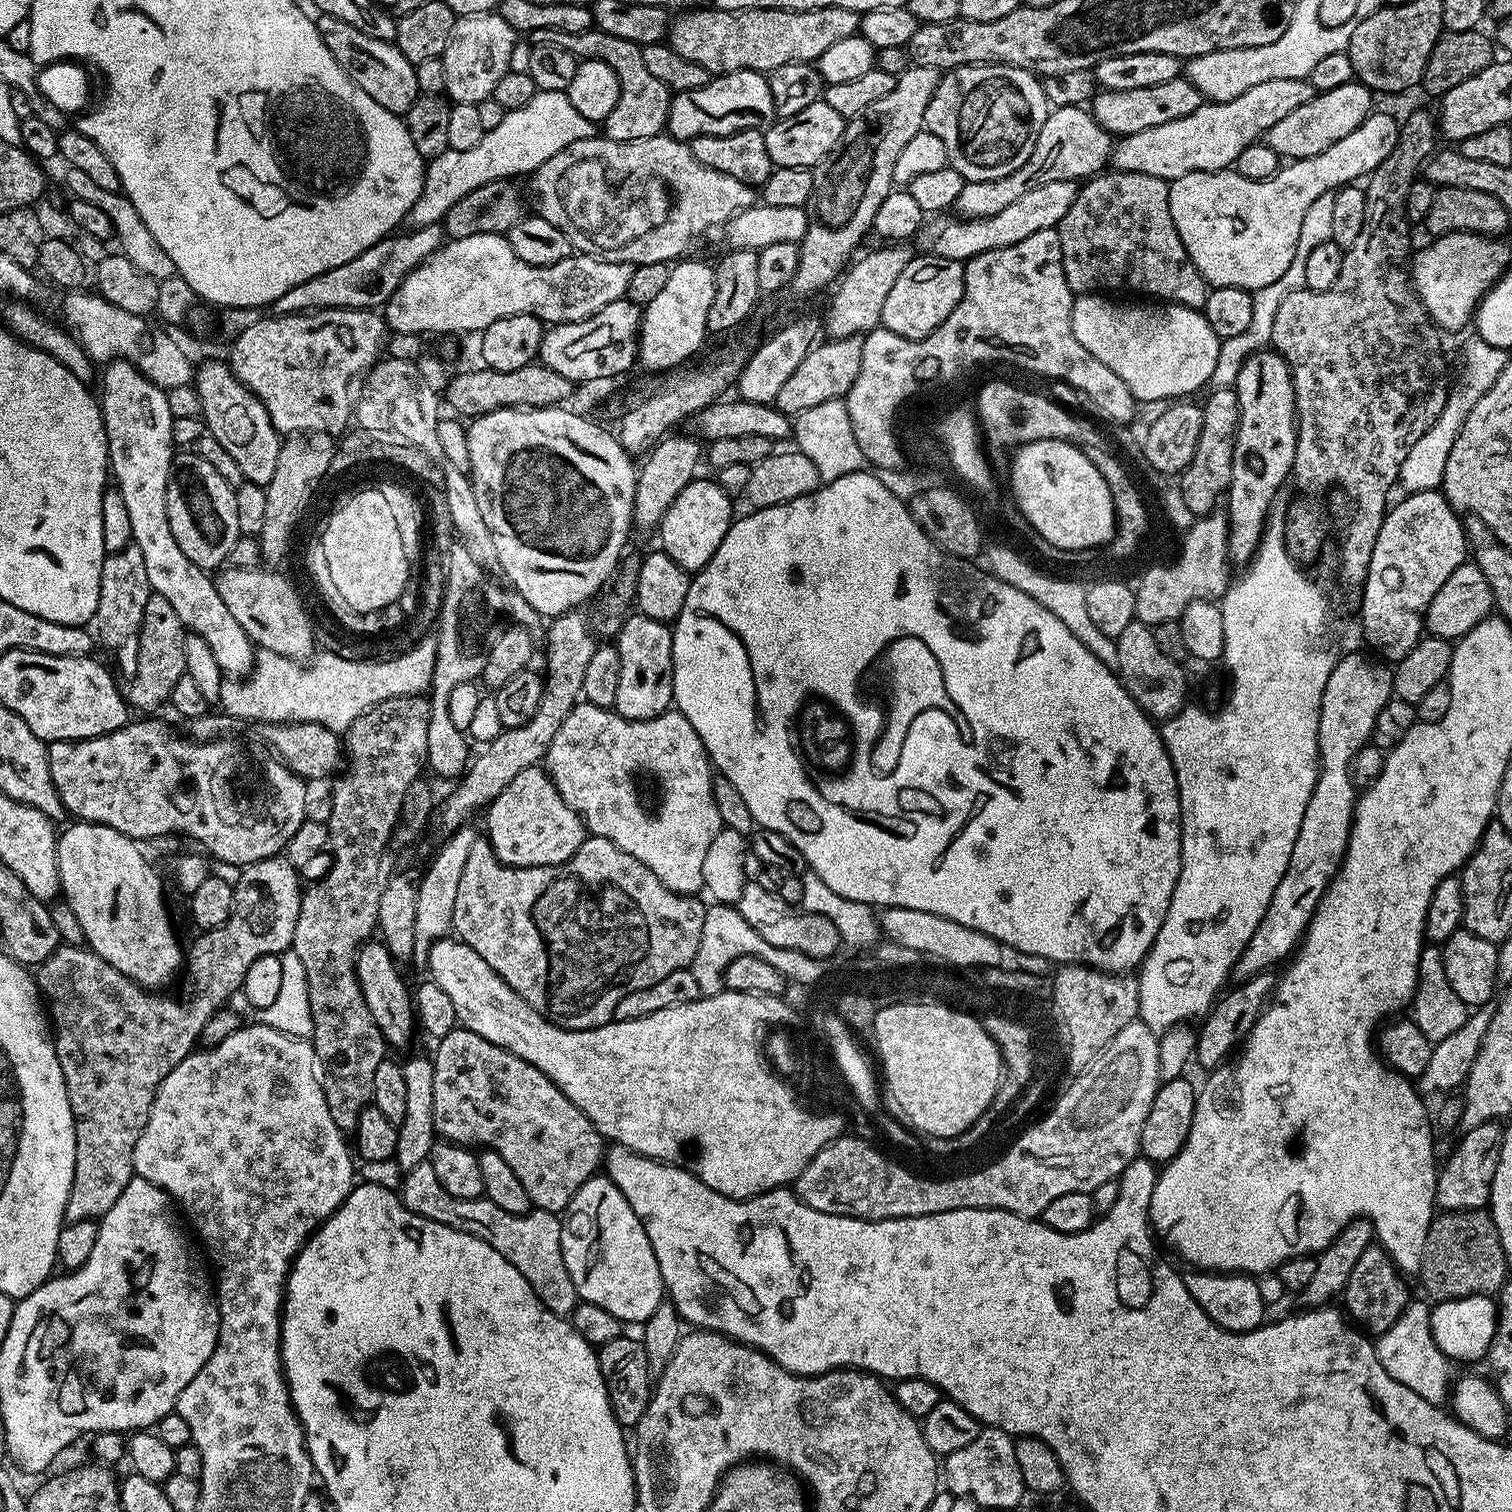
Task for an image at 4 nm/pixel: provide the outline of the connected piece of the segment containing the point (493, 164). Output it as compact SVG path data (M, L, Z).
M537 91L530 102L521 108L505 111L502 123L494 130L484 133L482 142L474 150L454 150L431 157L424 169L424 193L414 202L408 211L407 223L423 226L443 221L450 210L452 201L466 198L468 192L488 184L491 180L520 178L523 172L535 173L558 150L570 146L579 140L590 140L597 135L598 128L593 121L582 118L570 102L567 92Z

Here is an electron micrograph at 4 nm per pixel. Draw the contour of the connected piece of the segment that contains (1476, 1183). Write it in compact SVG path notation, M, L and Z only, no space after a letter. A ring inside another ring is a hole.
M1491 1120L1490 1122L1482 1122L1482 1126L1474 1126L1473 1128L1467 1129L1463 1133L1464 1137L1461 1138L1460 1141L1456 1144L1456 1149L1453 1150L1452 1153L1448 1156L1448 1161L1443 1161L1442 1167L1439 1169L1438 1175L1436 1177L1436 1202L1437 1205L1443 1211L1446 1212L1461 1212L1462 1210L1466 1210L1467 1208L1484 1208L1485 1205L1491 1201L1492 1198L1492 1183L1494 1182L1494 1174L1498 1170L1498 1162L1500 1161L1500 1147L1502 1146L1502 1142L1504 1141L1505 1134L1504 1134L1504 1124L1497 1122L1495 1120Z

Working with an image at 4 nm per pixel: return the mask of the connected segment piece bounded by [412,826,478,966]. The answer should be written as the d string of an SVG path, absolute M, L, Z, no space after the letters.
M472 826L459 828L451 833L441 848L440 853L428 864L424 877L418 880L416 905L414 906L414 950L412 960L427 965L428 952L438 941L445 939L453 931L452 919L458 902L458 890L462 886L462 869L470 858L470 849L478 838L478 832Z

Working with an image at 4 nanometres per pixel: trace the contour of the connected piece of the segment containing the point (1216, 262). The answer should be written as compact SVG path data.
M1376 110L1365 118L1358 130L1346 134L1342 142L1334 142L1330 150L1322 150L1322 154L1285 163L1280 171L1265 180L1242 178L1234 170L1221 170L1191 172L1171 181L1168 186L1170 218L1174 218L1178 238L1182 238L1182 246L1186 246L1186 254L1190 254L1202 278L1212 288L1234 286L1249 290L1270 286L1270 282L1278 282L1278 278L1282 278L1282 274L1290 270L1290 262L1294 262L1298 234L1302 231L1302 218L1306 218L1308 207L1319 196L1329 195L1333 190L1351 185L1355 181L1352 179L1360 172L1360 148L1395 148L1397 140L1400 139L1401 127L1399 119L1396 121L1390 113Z

